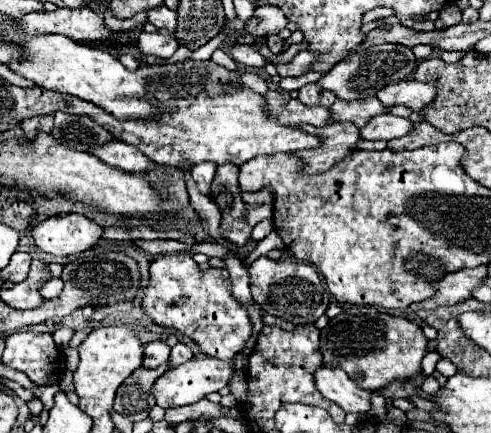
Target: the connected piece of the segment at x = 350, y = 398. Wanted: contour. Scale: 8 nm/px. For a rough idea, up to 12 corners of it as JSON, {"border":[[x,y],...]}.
{"border":[[342,369],[316,371],[316,387],[346,413],[368,413],[370,391]]}

